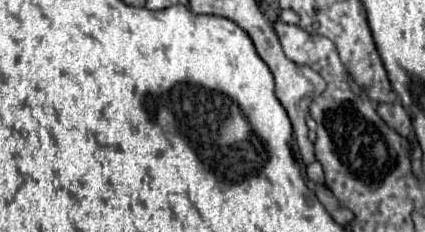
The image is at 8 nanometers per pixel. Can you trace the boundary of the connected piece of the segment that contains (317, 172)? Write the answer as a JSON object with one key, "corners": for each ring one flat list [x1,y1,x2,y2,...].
{"corners":[[315,161,315,163,311,163,311,165,307,167,307,175,309,175,311,181,315,181,315,183,319,183,319,185,325,185,325,173,323,173,323,167,321,167,319,161]]}

